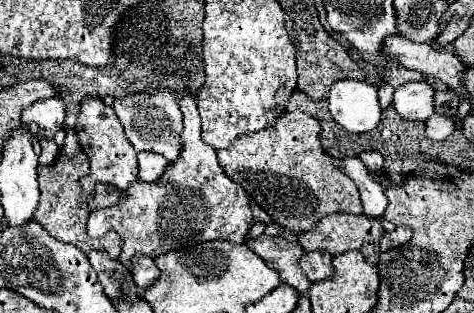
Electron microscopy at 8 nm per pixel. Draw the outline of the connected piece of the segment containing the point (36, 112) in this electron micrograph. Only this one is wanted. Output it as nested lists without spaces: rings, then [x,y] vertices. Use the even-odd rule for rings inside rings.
[[[48,98],[48,100],[36,102],[32,108],[26,108],[22,112],[21,122],[22,126],[28,126],[30,120],[36,122],[44,134],[54,136],[58,130],[62,130],[64,116],[66,116],[66,108],[64,108],[62,100]]]

